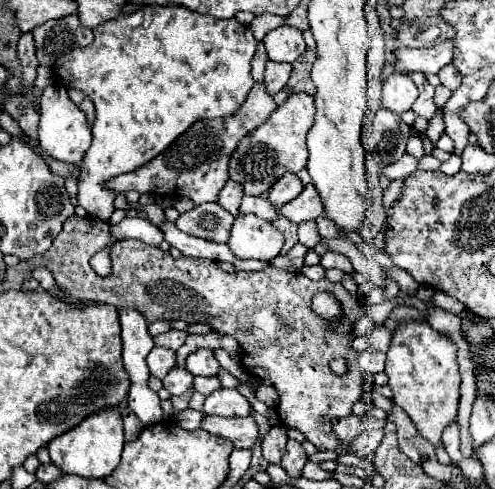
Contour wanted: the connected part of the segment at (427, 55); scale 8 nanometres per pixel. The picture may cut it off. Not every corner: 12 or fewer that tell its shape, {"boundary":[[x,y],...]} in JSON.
{"boundary":[[451,39],[413,49],[395,41],[395,71],[437,73],[453,59]]}

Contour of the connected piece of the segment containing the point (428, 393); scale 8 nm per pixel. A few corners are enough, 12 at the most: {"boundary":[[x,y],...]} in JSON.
{"boundary":[[427,321],[393,333],[393,401],[441,447],[457,419],[457,347]]}

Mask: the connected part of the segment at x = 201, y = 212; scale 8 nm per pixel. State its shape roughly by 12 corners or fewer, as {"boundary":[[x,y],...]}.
{"boundary":[[217,203],[183,213],[179,231],[227,243],[233,215]]}

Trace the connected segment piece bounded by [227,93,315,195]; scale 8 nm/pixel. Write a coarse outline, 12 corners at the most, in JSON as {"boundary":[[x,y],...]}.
{"boundary":[[291,93],[229,155],[229,179],[263,195],[309,159],[313,97]]}

